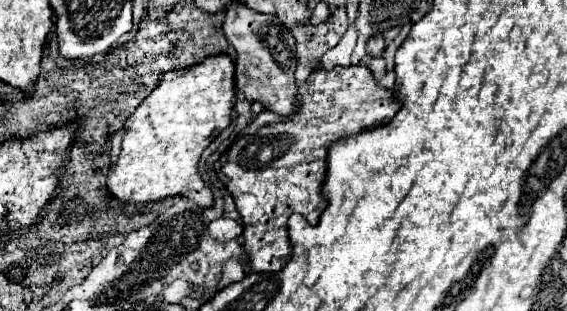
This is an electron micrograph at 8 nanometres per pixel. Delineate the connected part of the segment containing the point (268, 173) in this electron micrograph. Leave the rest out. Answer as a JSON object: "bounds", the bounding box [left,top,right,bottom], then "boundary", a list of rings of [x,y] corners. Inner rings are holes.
{"bounds":[214,66,400,272],"boundary":[[[336,66],[332,70],[318,68],[308,80],[298,84],[296,102],[300,102],[288,118],[278,116],[270,110],[260,112],[232,142],[232,146],[214,162],[214,170],[226,190],[234,196],[236,208],[242,216],[244,224],[244,252],[248,258],[248,266],[252,272],[278,272],[282,270],[290,256],[292,248],[288,244],[286,218],[292,212],[302,214],[310,224],[318,224],[318,216],[324,210],[324,198],[320,196],[320,186],[326,172],[326,154],[328,148],[342,140],[344,136],[354,136],[366,128],[388,124],[398,112],[400,104],[392,100],[392,92],[388,88],[380,88],[372,78],[372,72],[366,66]],[[254,124],[262,124],[258,134],[254,134]]]}

